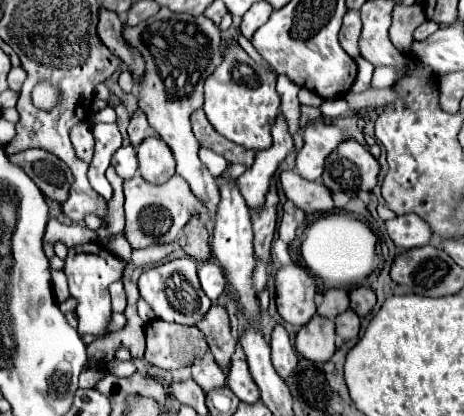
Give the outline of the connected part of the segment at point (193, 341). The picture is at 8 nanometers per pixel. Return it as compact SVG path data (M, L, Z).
M161 319L147 323L145 337L145 359L163 371L187 367L195 359L201 359L209 349L197 327L167 323Z

